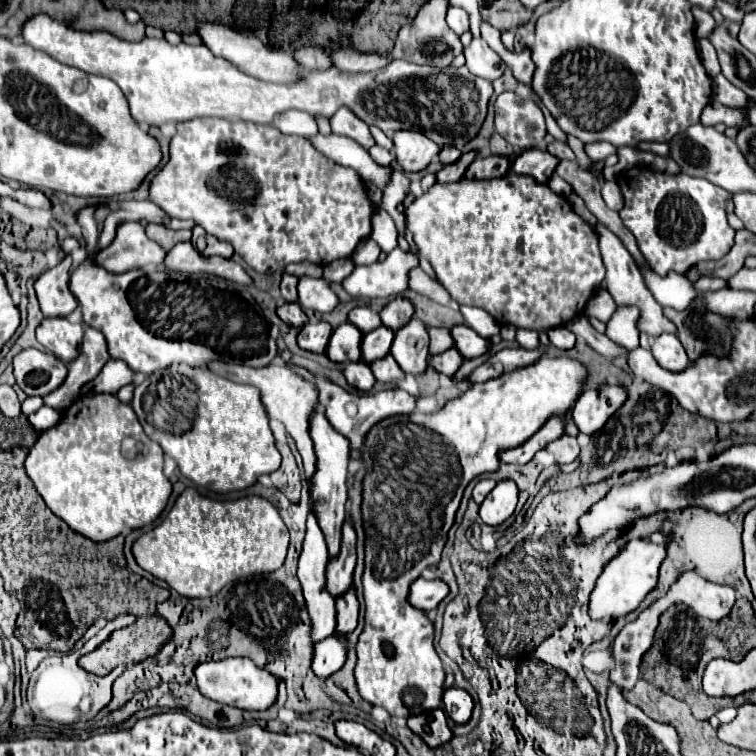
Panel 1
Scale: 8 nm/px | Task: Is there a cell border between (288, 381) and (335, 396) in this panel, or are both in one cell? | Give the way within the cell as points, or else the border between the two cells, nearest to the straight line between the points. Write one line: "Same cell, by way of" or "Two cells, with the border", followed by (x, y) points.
Two cells, with the border (291, 365), (292, 370), (297, 375), (300, 375), (305, 381), (308, 381), (317, 388), (319, 409)

